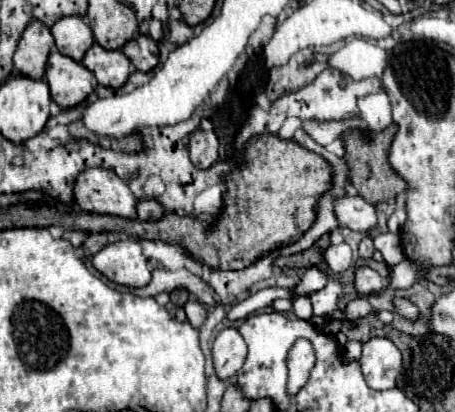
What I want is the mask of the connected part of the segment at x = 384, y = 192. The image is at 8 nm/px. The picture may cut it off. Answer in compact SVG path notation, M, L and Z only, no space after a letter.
M393 123L379 133L365 131L365 137L363 137L361 129L349 129L341 135L341 139L345 141L345 161L349 167L349 179L351 179L353 187L357 189L357 193L371 205L377 205L381 201L389 201L391 197L405 191L405 187L407 187L405 179L401 175L397 175L387 161L387 153L389 153L389 147L391 147L395 133L397 133L397 125Z

